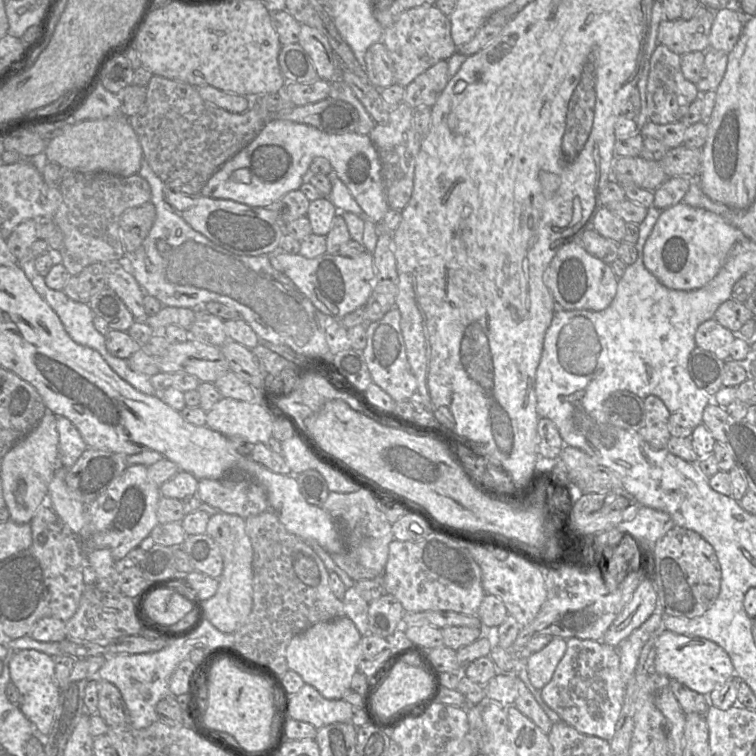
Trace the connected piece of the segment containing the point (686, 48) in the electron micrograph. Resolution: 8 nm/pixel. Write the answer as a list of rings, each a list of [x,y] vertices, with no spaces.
[[[703,6],[689,20],[663,19],[658,28],[657,41],[679,56],[695,51],[706,52],[710,47],[713,21],[714,12]]]

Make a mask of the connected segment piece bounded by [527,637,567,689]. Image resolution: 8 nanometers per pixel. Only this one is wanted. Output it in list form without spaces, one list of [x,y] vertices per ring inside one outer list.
[[[553,637],[543,649],[530,655],[527,672],[530,682],[535,688],[542,689],[550,682],[566,648],[567,640]]]

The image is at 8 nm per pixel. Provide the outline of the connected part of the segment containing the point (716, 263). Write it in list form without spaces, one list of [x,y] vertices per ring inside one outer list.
[[[681,202],[663,211],[644,245],[645,267],[666,287],[696,290],[718,274],[742,232],[721,216]]]

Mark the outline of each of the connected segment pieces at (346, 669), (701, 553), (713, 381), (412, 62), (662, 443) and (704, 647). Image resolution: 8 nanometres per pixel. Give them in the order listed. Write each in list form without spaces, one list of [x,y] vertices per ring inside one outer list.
[[[346,616],[313,624],[289,642],[285,655],[288,668],[324,698],[340,700],[345,692],[351,690],[352,677],[358,671],[361,639],[355,624]]]
[[[675,525],[656,542],[646,574],[654,578],[658,610],[663,616],[699,617],[711,607],[720,593],[721,567],[714,548],[697,532],[680,526]]]
[[[695,347],[689,357],[688,370],[695,384],[709,395],[715,395],[724,386],[725,361],[714,353]]]
[[[430,4],[402,12],[392,26],[384,29],[382,42],[394,63],[395,83],[403,87],[437,62],[447,61],[456,52],[456,46],[451,38],[449,17]]]
[[[655,395],[644,399],[645,420],[638,433],[654,449],[666,448],[671,437],[669,417],[671,412],[664,402]]]
[[[661,629],[657,639],[654,671],[665,680],[677,680],[705,696],[734,676],[731,659],[719,645],[701,637],[680,635],[666,629]]]

